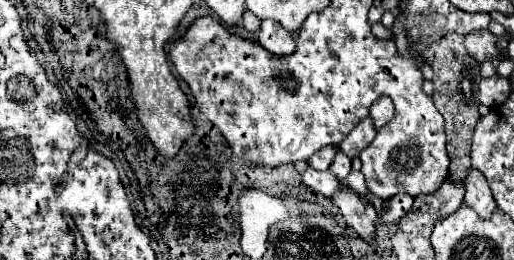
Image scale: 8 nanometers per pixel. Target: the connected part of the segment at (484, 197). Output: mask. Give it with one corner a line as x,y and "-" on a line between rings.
469,168
463,184
465,184
465,204
469,208
473,208
481,218
485,218
485,220
491,218
491,214
495,210
495,200
485,182
485,176
479,170

